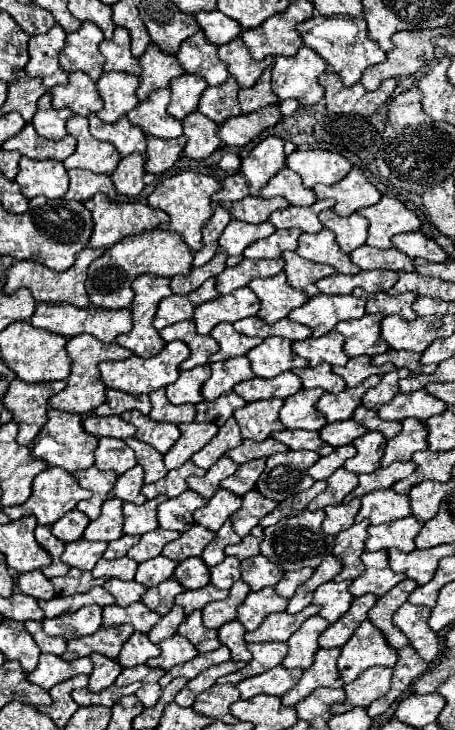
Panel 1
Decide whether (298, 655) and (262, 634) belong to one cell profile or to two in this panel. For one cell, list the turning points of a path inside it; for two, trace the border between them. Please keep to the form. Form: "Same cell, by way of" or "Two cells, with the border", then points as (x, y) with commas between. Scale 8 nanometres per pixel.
Two cells, with the border (287, 642), (291, 635), (309, 617), (319, 614)

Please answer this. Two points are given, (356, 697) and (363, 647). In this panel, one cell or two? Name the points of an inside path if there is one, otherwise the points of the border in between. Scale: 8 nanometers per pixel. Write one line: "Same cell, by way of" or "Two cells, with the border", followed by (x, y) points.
Two cells, with the border (346, 684), (353, 683), (354, 680), (358, 679), (358, 676), (362, 675), (362, 672), (368, 671), (371, 667), (383, 666), (393, 668)

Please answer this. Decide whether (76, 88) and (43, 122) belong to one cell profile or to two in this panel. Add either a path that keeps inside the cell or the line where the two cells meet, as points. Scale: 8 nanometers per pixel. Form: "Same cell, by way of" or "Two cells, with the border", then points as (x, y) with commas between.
Two cells, with the border (49, 92), (52, 97), (51, 103), (53, 109), (59, 110), (69, 108), (71, 109), (71, 111), (73, 111), (74, 114)

